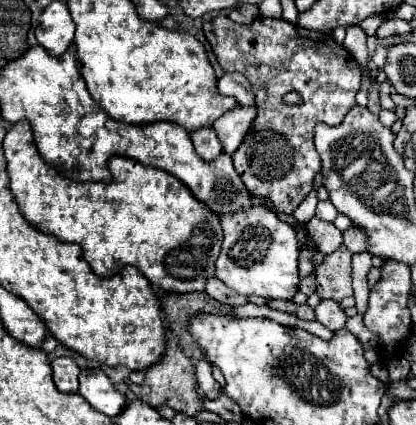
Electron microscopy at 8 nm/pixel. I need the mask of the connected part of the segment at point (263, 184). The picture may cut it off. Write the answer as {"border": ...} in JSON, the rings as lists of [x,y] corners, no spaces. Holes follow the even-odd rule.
{"border":[[[215,16],[203,22],[203,32],[213,48],[219,66],[223,70],[243,72],[249,78],[255,94],[257,116],[241,146],[231,156],[235,170],[253,196],[267,200],[275,212],[291,214],[299,206],[299,202],[313,190],[313,178],[321,168],[321,158],[313,144],[313,128],[317,122],[335,126],[341,124],[345,114],[355,106],[355,94],[361,88],[359,64],[347,54],[347,50],[343,50],[343,46],[333,40],[333,36],[303,30],[295,24],[289,24],[287,20],[255,18],[251,24],[237,24],[227,16]],[[287,92],[301,94],[301,104],[285,104],[283,96]]]}

